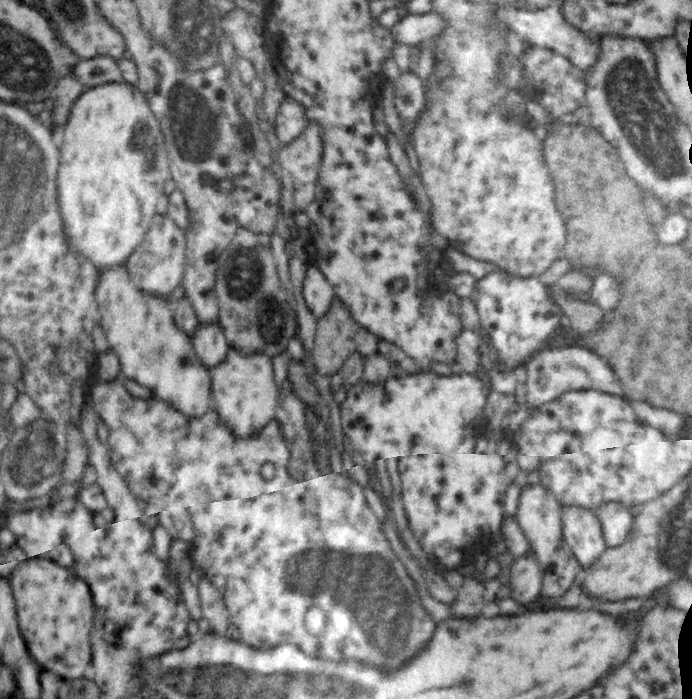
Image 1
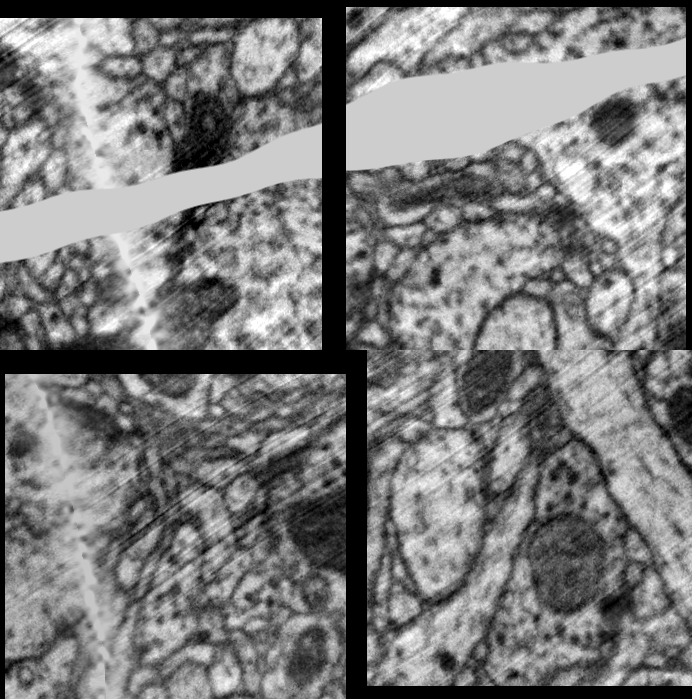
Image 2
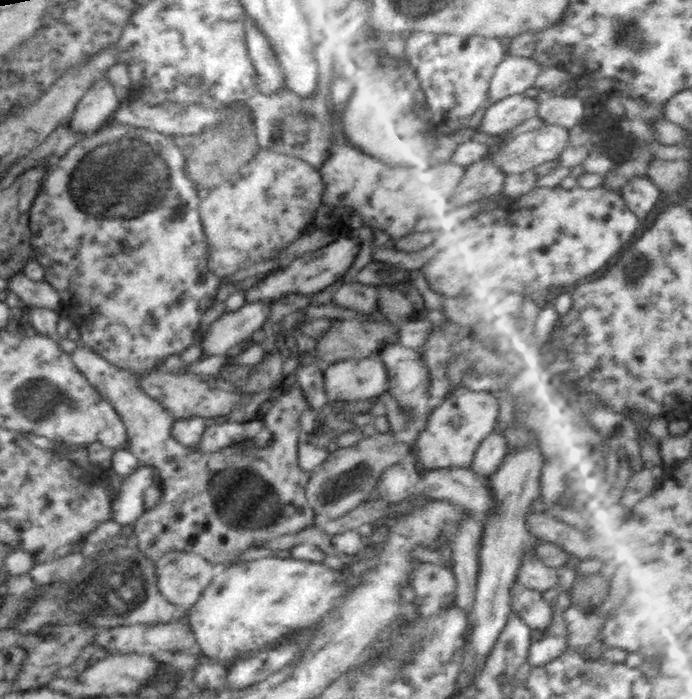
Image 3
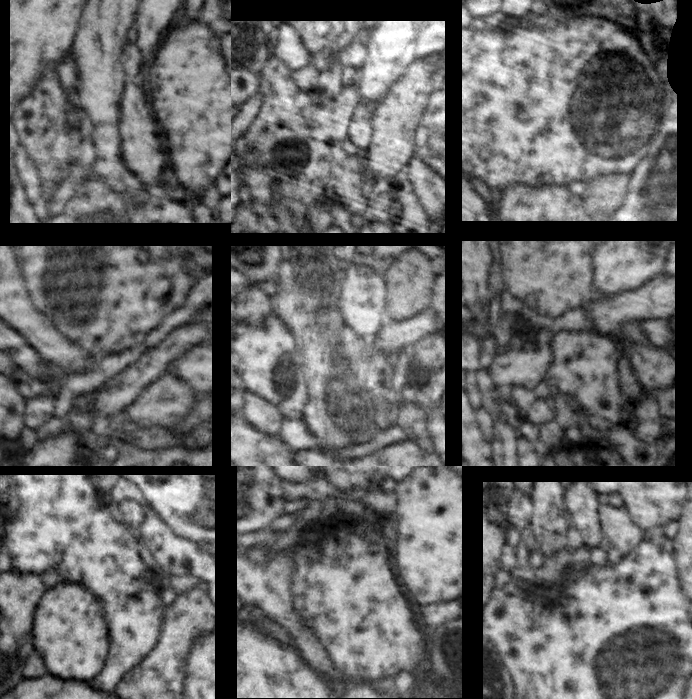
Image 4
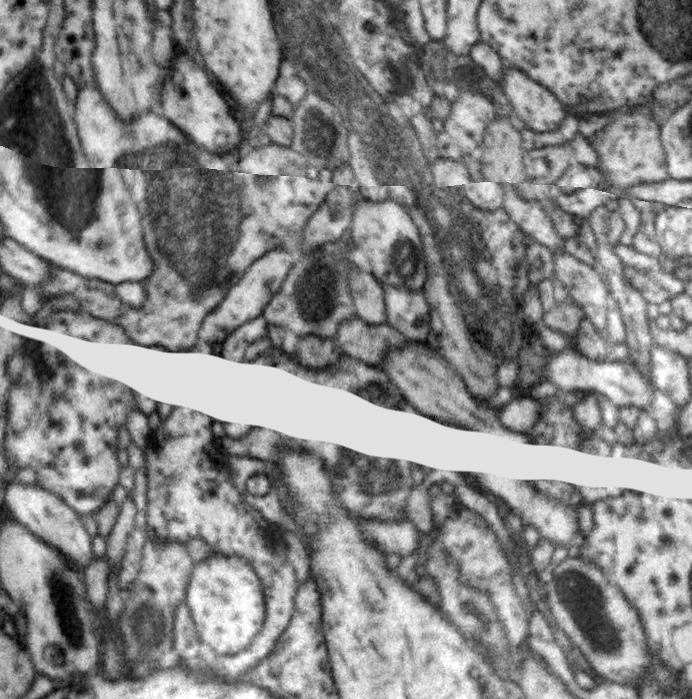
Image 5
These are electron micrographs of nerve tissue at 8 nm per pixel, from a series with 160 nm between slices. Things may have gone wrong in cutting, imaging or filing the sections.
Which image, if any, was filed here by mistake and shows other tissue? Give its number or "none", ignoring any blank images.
none

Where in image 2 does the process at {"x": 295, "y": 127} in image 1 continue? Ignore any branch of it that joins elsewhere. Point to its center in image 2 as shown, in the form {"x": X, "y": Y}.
{"x": 238, "y": 495}

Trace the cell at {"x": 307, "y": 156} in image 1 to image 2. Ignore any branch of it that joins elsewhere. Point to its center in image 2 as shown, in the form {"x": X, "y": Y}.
{"x": 216, "y": 524}

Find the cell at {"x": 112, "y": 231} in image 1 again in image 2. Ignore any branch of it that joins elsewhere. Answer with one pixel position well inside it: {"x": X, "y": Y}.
{"x": 437, "y": 502}

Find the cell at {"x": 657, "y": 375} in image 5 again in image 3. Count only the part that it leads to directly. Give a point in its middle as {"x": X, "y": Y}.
{"x": 501, "y": 116}

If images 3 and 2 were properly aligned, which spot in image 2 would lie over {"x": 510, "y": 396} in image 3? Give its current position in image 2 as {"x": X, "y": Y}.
{"x": 251, "y": 101}

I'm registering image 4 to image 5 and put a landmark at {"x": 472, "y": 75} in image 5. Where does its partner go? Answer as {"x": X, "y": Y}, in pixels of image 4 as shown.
{"x": 398, "y": 179}

